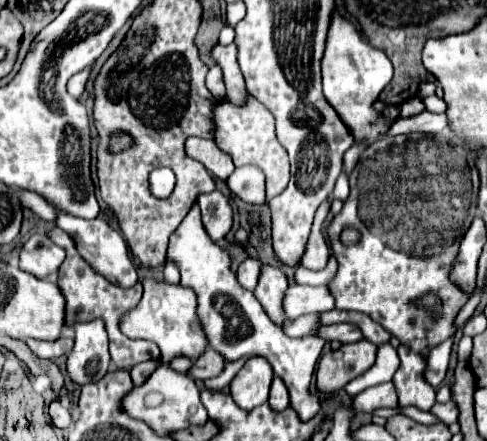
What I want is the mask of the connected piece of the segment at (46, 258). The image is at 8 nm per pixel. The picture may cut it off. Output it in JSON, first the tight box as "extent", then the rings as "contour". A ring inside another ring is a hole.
{"extent":[20,235,66,279],"contour":[[[32,235],[20,251],[20,269],[38,279],[46,279],[58,271],[66,253],[46,235]]]}

